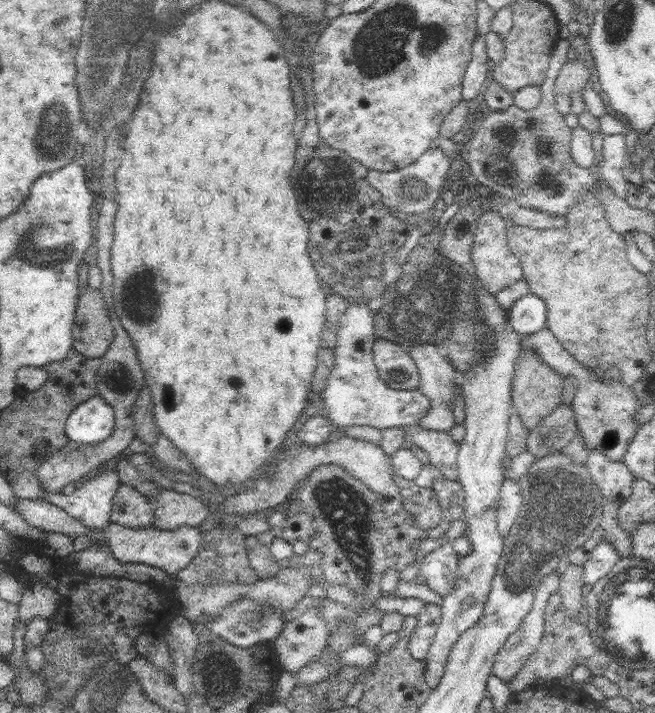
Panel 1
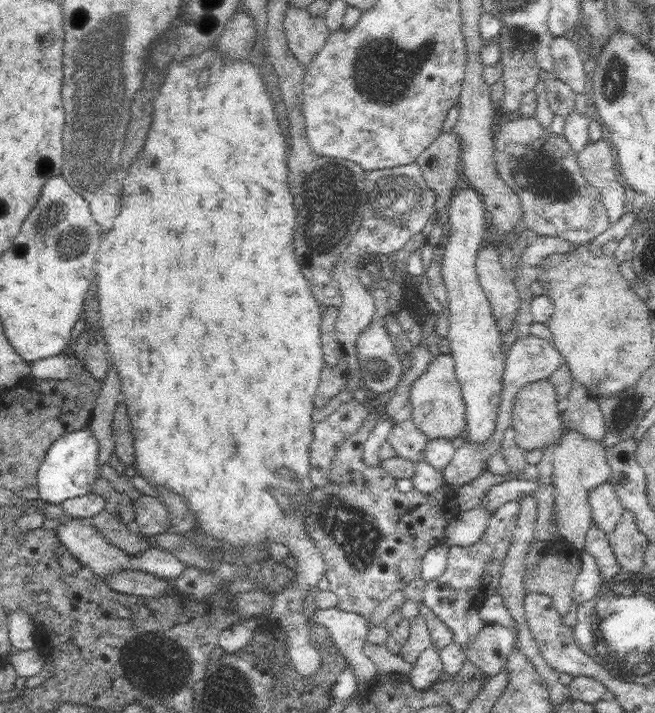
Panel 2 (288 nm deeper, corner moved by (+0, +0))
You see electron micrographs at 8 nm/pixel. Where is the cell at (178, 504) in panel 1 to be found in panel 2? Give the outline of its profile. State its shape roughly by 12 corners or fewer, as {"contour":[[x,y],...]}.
{"contour":[[157,496],[133,500],[135,528],[145,538],[169,530]]}

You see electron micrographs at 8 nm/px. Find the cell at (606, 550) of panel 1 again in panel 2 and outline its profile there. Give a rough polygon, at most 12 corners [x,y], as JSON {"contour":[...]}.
{"contour":[[581,550],[573,604],[599,594],[601,574],[595,558]]}

